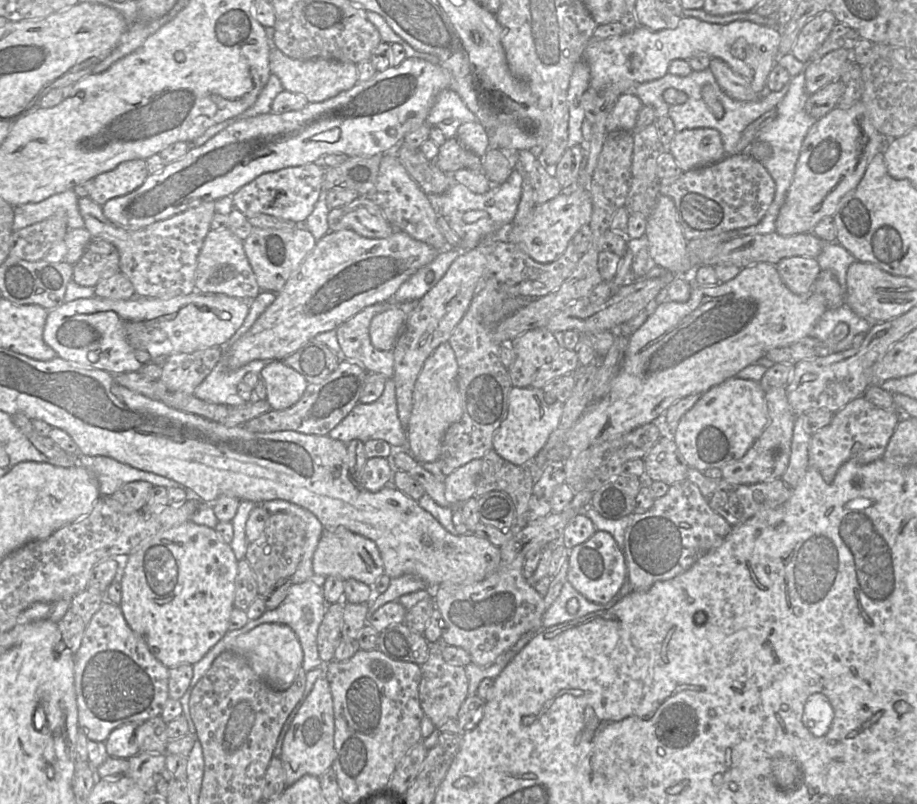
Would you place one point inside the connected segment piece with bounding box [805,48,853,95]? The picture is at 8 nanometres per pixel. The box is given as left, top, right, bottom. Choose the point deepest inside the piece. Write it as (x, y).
(819, 72)

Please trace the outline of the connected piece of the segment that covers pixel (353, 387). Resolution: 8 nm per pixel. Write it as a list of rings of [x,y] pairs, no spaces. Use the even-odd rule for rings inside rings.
[[[342,358],[336,370],[317,384],[308,384],[300,400],[290,408],[271,410],[242,427],[253,433],[296,431],[307,435],[328,435],[360,403],[368,372],[358,363]]]

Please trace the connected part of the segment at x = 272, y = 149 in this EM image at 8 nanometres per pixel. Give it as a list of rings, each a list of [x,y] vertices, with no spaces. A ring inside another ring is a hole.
[[[407,57],[399,66],[390,66],[376,73],[369,80],[358,82],[351,89],[340,92],[323,102],[308,103],[298,111],[281,114],[270,111],[235,122],[205,144],[199,147],[192,146],[182,158],[166,164],[161,172],[149,174],[143,184],[134,191],[108,200],[102,205],[103,214],[107,219],[125,229],[137,230],[203,203],[231,196],[264,173],[321,162],[323,157],[331,154],[370,157],[394,152],[408,133],[427,123],[427,117],[437,95],[450,87],[450,75],[439,64]]]

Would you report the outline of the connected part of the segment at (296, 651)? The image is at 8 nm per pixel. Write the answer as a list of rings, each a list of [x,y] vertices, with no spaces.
[[[261,624],[239,636],[230,651],[245,657],[256,674],[275,690],[286,690],[294,682],[303,663],[303,649],[295,632],[285,624]]]

